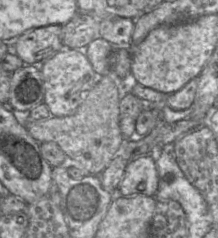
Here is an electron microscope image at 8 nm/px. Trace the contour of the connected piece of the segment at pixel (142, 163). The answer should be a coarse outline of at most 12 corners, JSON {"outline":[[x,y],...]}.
{"outline":[[151,155],[128,161],[117,191],[155,196],[159,175]]}

